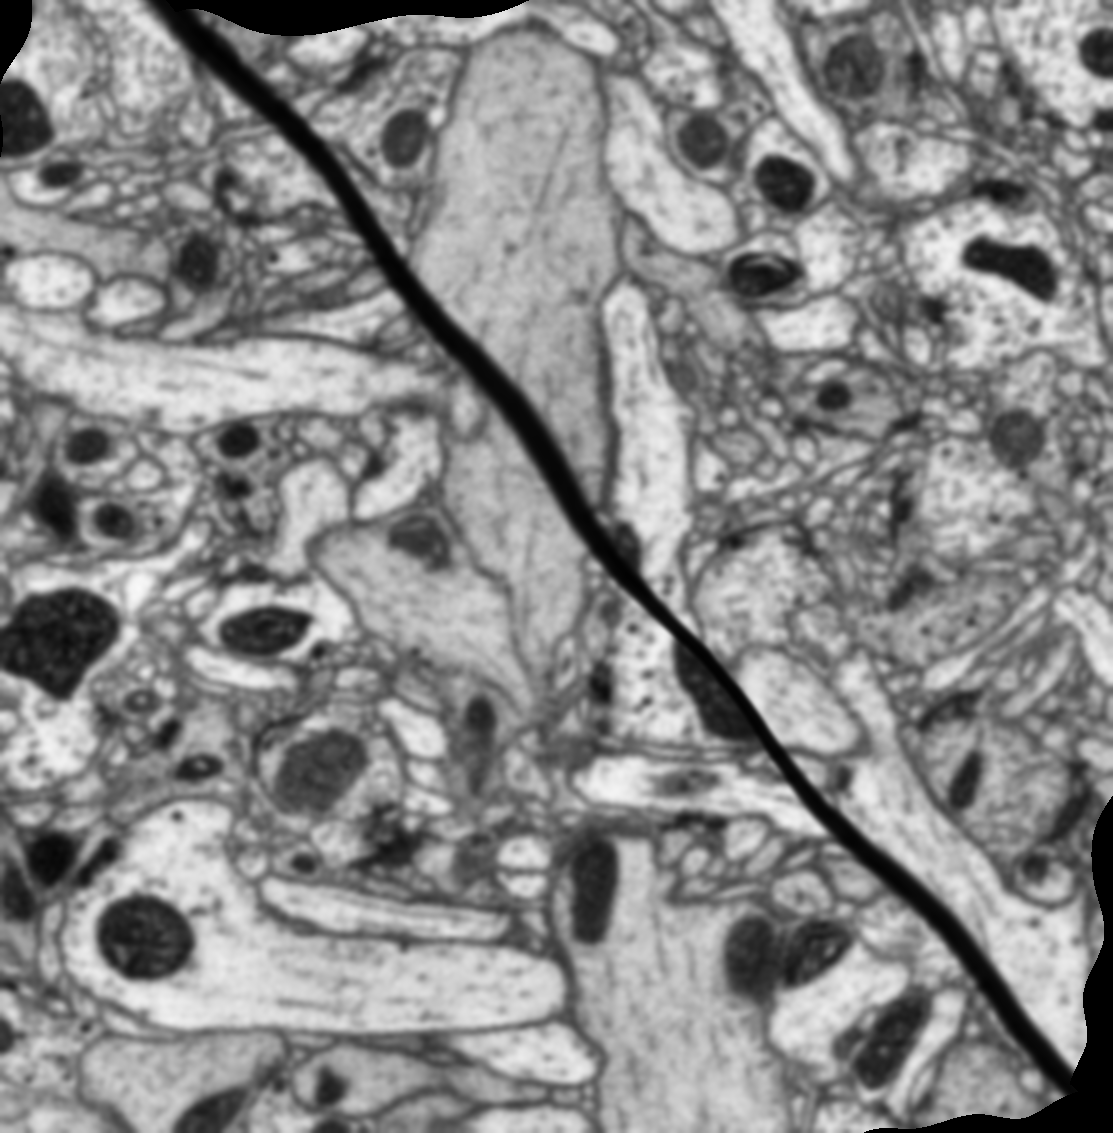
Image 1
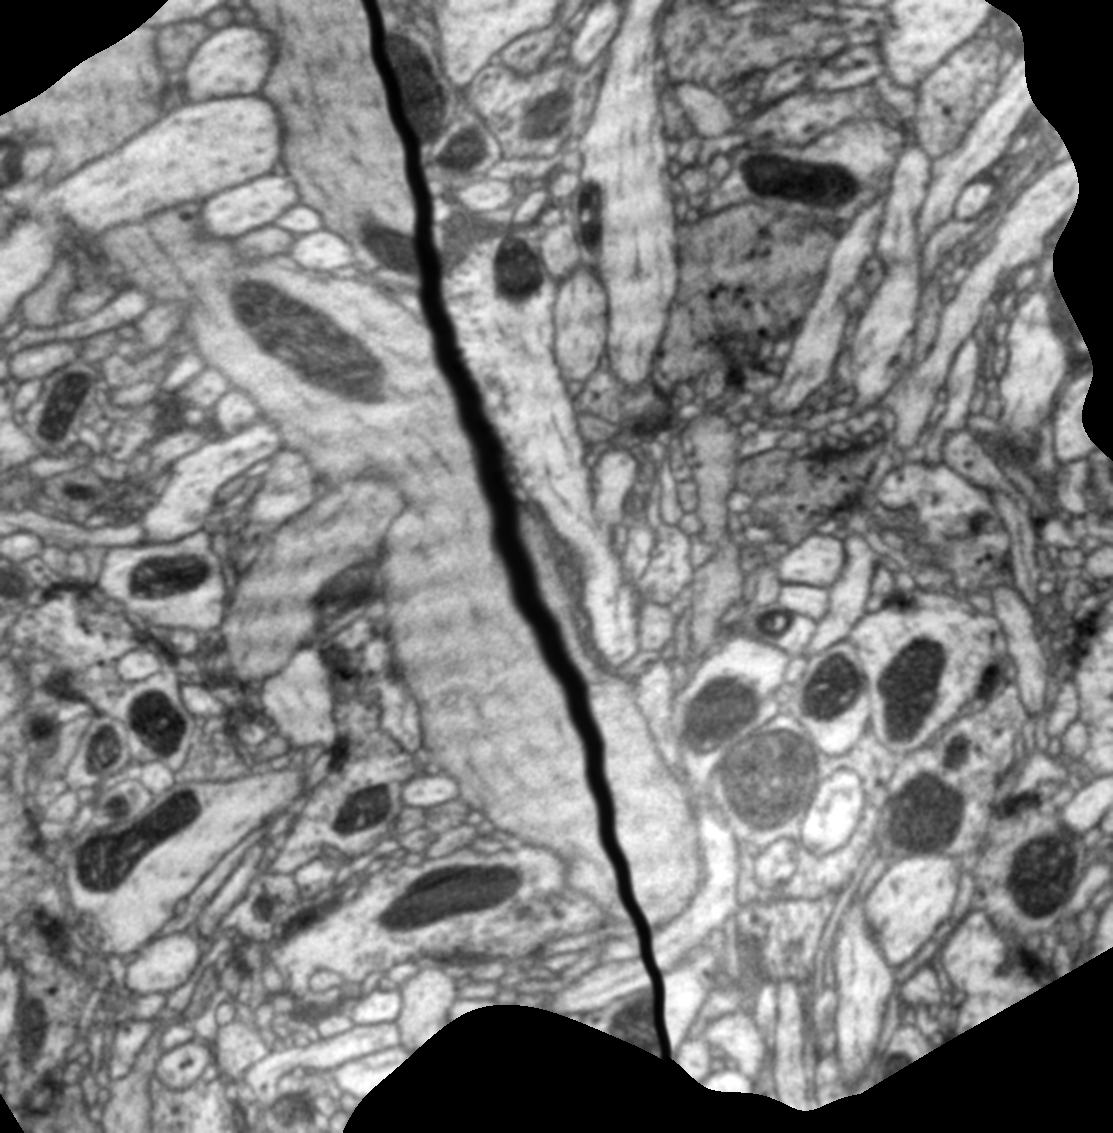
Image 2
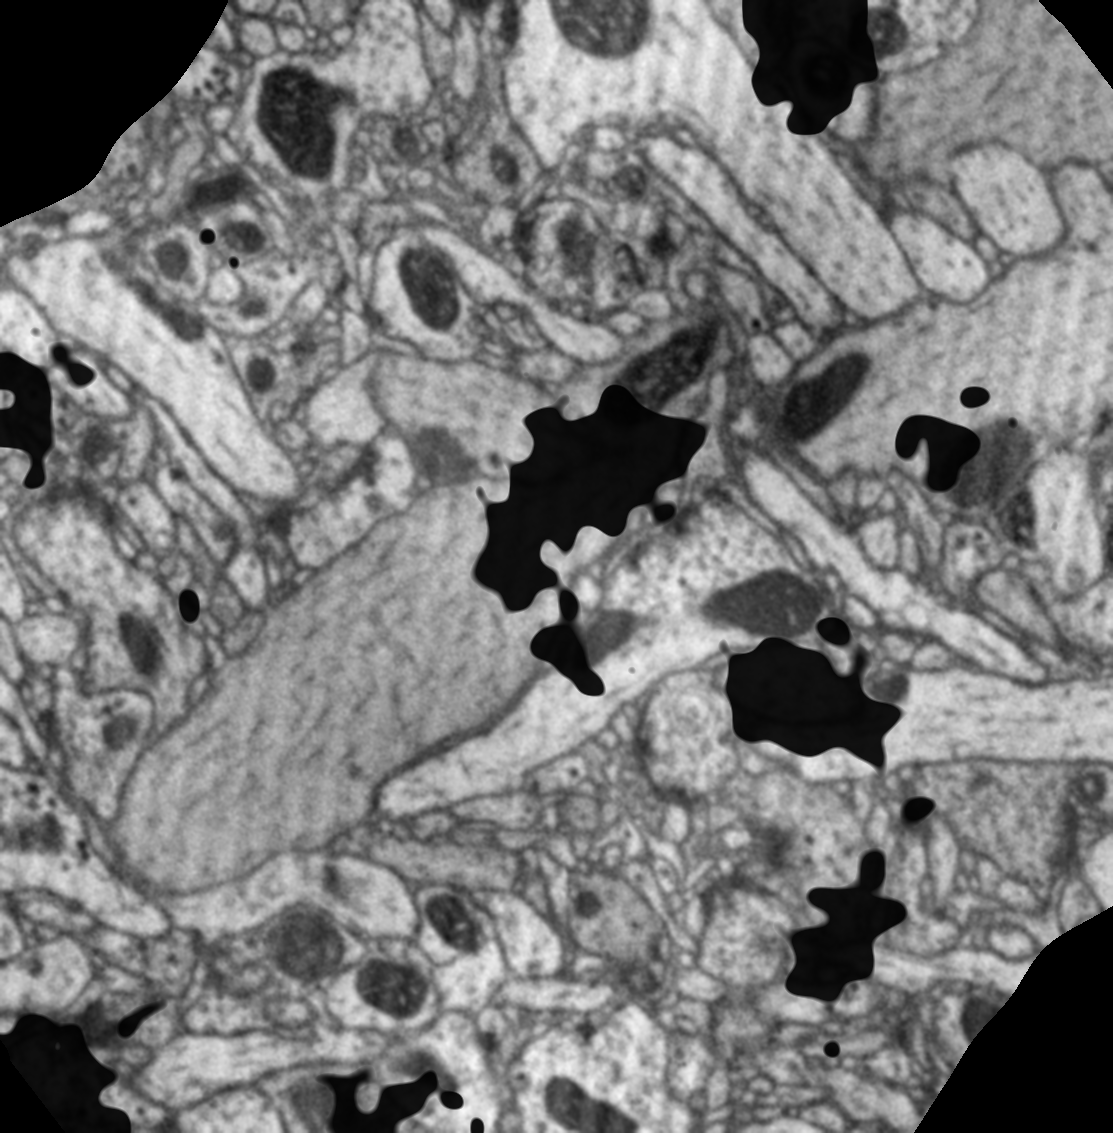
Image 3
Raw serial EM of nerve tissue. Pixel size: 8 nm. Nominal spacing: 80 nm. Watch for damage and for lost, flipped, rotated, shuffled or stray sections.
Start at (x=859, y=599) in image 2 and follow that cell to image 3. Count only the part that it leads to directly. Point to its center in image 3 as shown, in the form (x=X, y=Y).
(x=551, y=995)

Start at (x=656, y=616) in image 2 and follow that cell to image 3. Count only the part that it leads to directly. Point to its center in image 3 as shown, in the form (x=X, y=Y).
(x=427, y=827)

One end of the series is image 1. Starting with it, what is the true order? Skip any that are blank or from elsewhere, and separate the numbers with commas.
1, 3, 2

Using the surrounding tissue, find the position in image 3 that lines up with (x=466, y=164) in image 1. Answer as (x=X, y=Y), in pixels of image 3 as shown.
(x=180, y=757)

